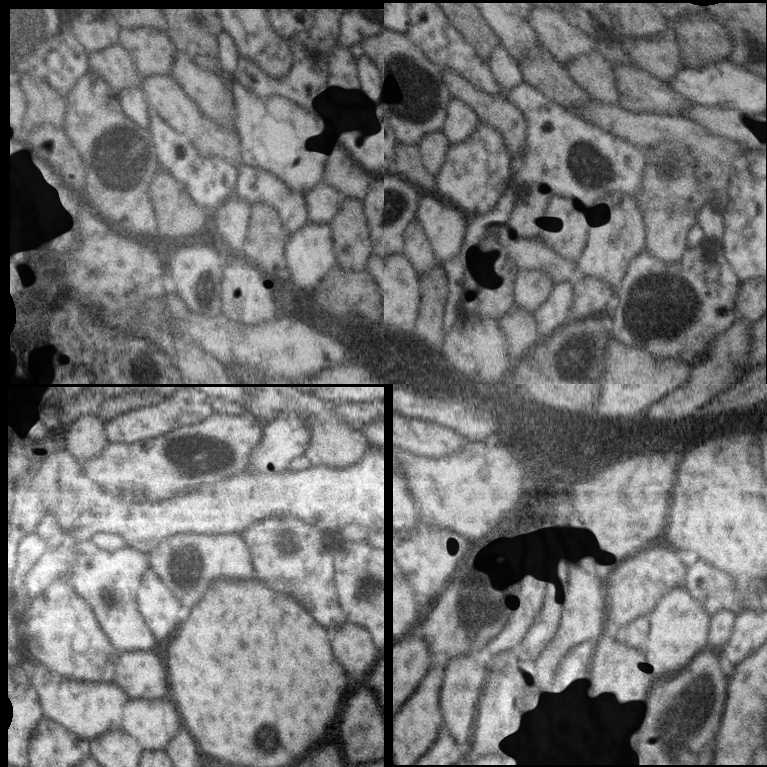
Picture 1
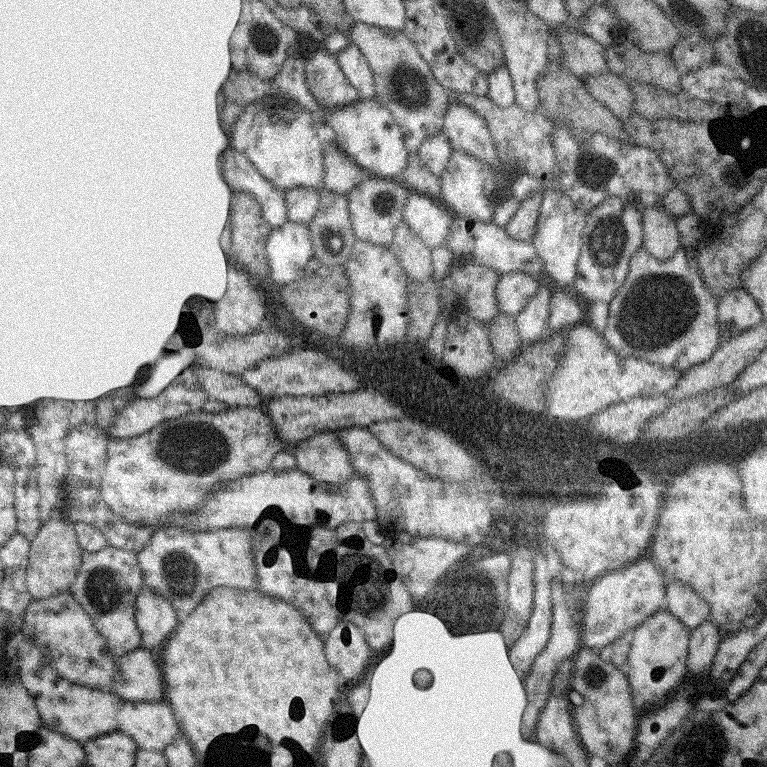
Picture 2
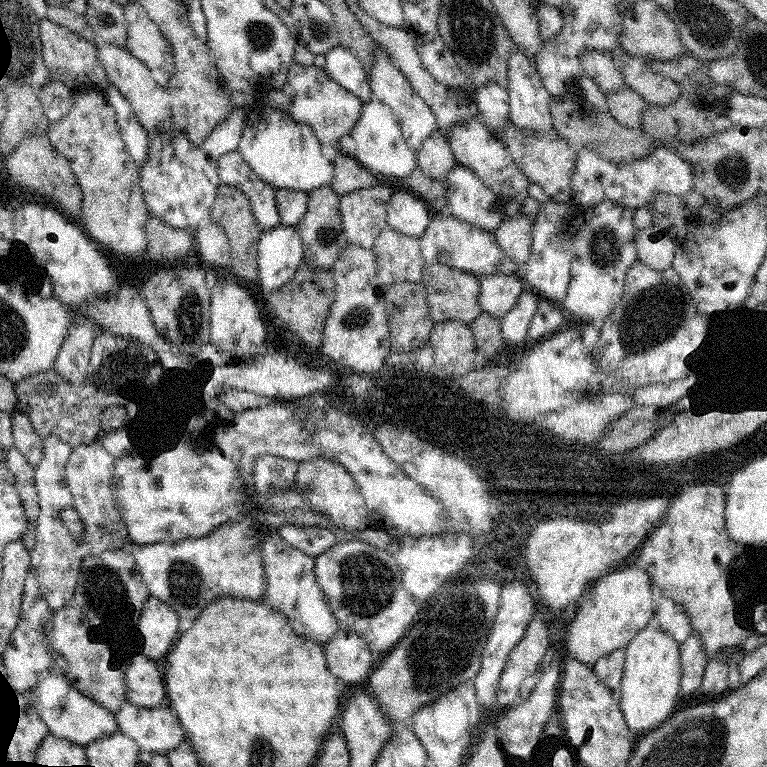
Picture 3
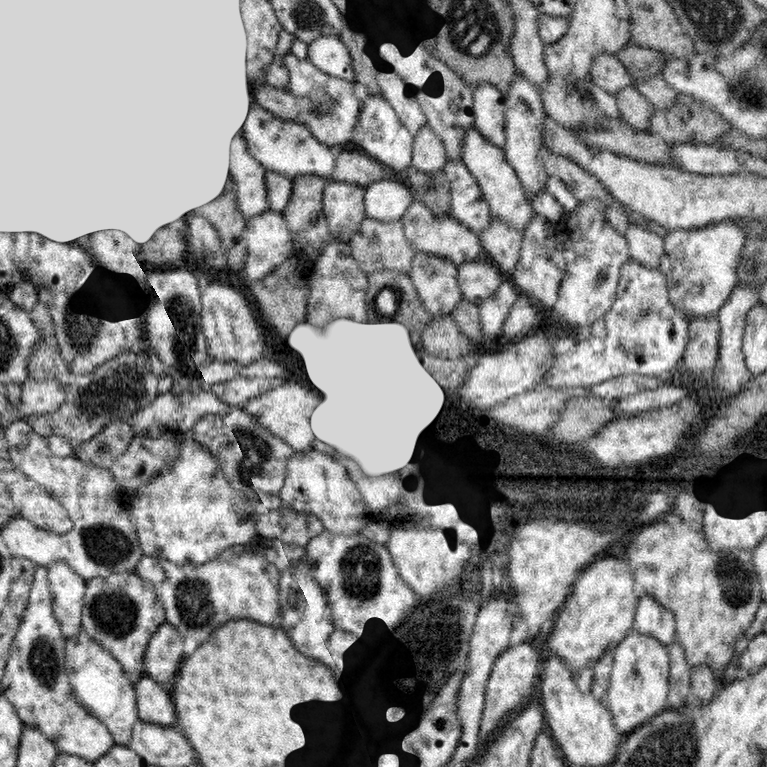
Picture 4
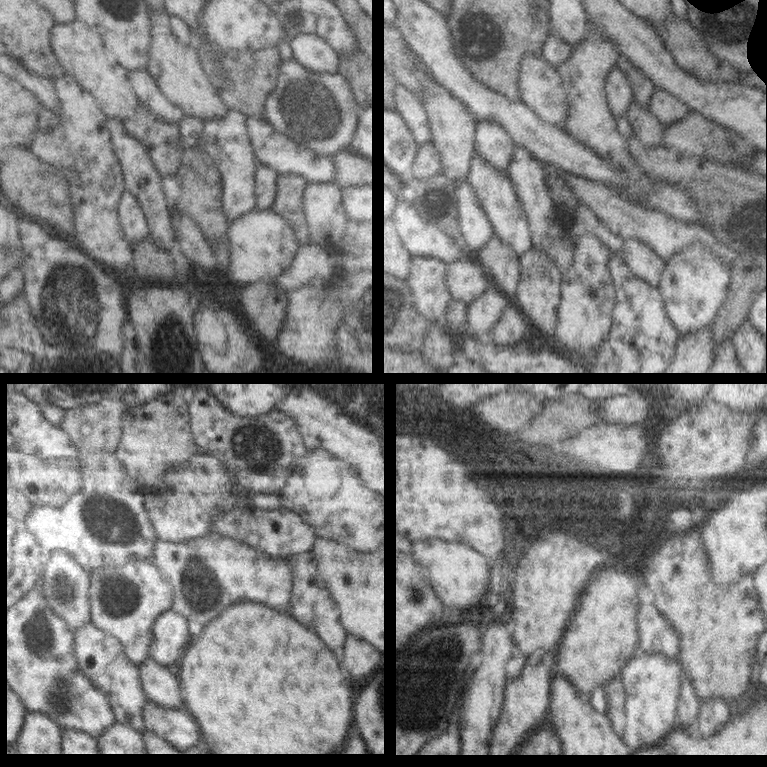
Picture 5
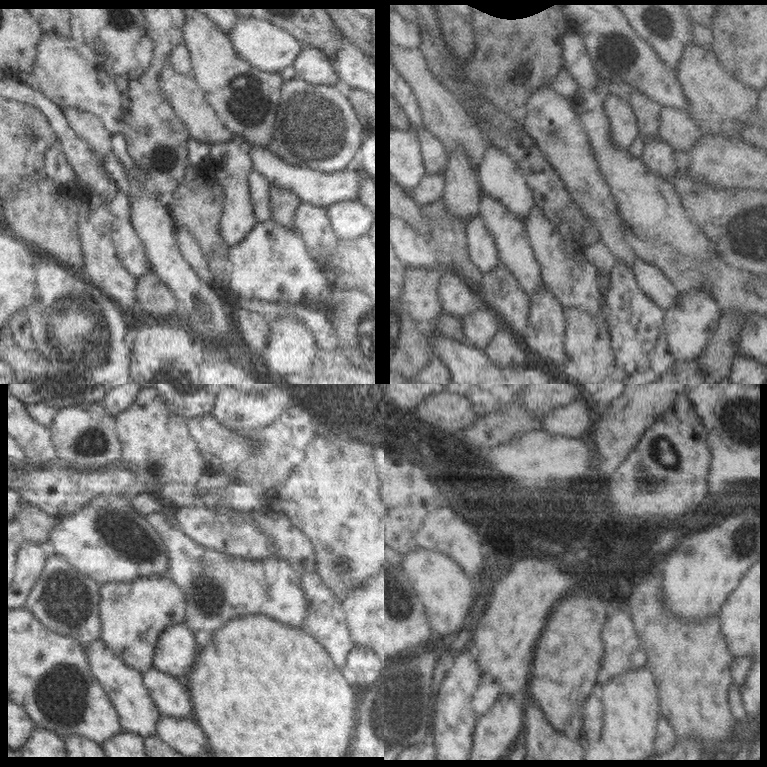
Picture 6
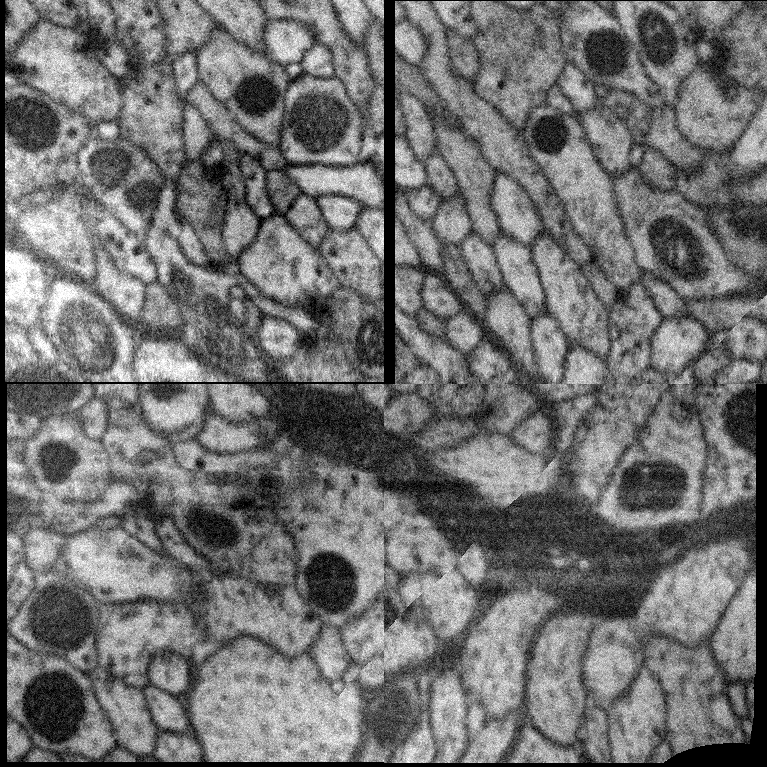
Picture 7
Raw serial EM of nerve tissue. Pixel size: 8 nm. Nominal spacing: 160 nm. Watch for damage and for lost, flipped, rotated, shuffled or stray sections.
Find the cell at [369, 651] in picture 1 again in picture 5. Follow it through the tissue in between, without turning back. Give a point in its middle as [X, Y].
[361, 658]

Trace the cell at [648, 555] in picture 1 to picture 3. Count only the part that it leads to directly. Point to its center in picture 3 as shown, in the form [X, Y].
[613, 610]

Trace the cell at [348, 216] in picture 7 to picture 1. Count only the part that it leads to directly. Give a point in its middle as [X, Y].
[444, 224]

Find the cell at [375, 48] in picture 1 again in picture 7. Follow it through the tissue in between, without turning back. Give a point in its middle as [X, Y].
[440, 177]

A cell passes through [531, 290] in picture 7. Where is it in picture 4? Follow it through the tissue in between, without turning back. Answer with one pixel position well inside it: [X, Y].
[502, 188]

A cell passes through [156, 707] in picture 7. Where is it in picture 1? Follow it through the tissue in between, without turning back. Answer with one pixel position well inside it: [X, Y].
[141, 675]

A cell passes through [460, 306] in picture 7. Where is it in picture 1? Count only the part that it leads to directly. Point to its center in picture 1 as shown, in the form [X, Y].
[531, 289]

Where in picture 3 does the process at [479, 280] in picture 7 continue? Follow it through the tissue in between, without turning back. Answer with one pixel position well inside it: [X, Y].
[470, 200]

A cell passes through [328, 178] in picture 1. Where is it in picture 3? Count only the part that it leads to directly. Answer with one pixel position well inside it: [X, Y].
[349, 175]

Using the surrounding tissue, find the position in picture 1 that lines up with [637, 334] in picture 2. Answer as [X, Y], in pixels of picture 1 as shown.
[636, 336]

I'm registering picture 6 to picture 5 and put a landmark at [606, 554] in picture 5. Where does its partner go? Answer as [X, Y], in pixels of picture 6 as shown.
[586, 560]

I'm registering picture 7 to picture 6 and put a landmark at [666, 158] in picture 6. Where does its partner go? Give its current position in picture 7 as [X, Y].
[664, 162]

